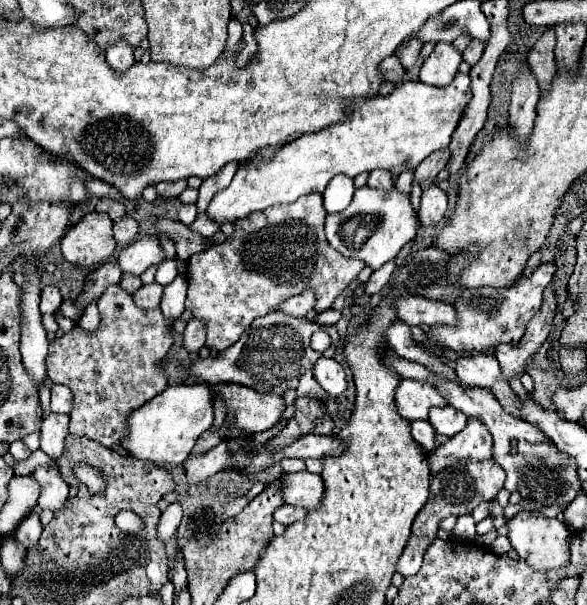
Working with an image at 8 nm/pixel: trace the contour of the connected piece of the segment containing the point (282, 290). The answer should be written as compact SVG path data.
M309 194L301 196L301 200L293 204L273 206L265 212L253 212L253 216L245 220L237 220L235 232L225 238L223 244L213 244L211 248L193 254L187 260L187 302L185 308L191 310L193 318L199 318L205 322L207 330L207 348L225 350L231 344L239 340L239 336L249 328L249 324L265 316L267 312L279 308L281 302L285 302L291 296L301 294L303 290L311 288L317 296L315 310L323 312L329 310L333 300L349 286L351 280L357 278L357 274L365 268L365 262L347 258L333 250L325 238L323 224L325 224L325 208L323 208L323 196L321 194Z

